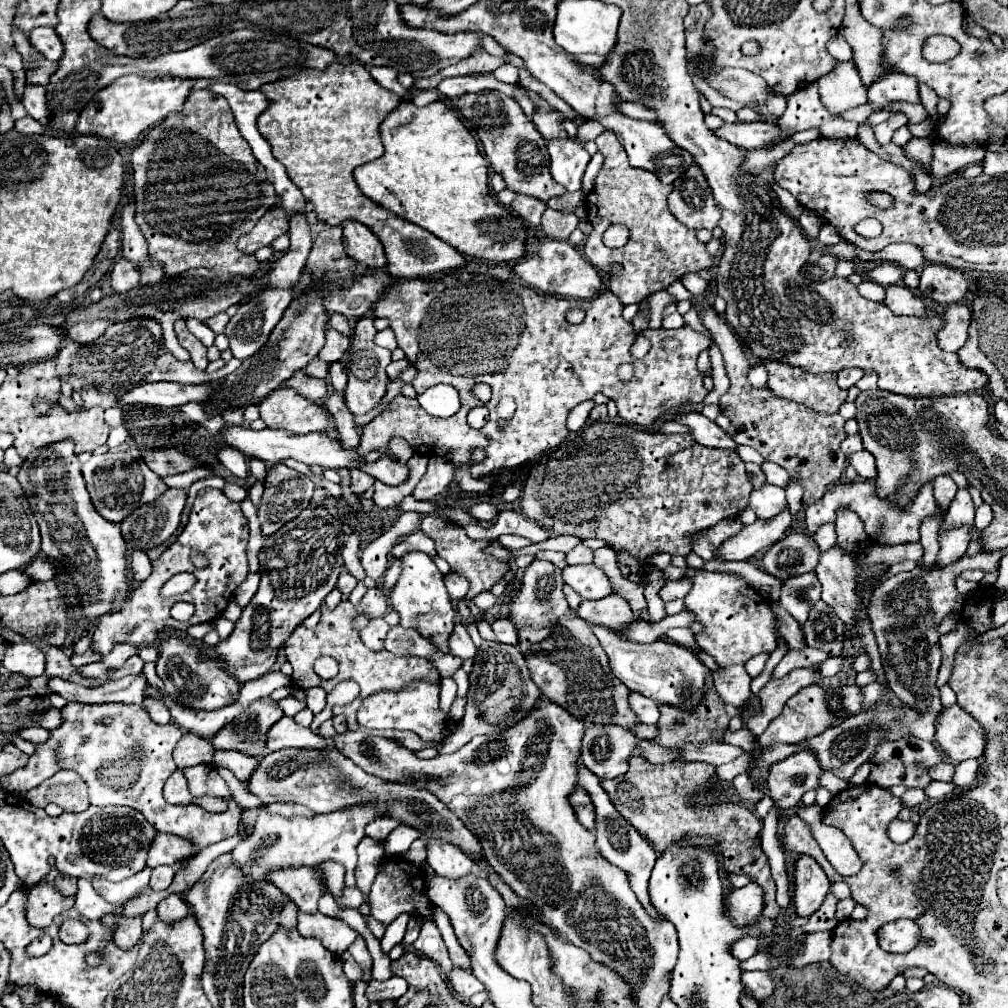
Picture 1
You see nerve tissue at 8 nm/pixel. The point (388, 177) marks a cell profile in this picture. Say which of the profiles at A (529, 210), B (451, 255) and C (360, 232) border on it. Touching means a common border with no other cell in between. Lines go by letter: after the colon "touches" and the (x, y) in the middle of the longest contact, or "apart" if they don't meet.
A: touches (518, 217)
B: touches (390, 210)
C: apart

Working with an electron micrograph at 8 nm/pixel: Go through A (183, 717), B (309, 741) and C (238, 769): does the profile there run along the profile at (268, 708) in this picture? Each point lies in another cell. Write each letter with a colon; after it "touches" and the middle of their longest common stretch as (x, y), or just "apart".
A: touches (219, 730)
B: touches (267, 731)
C: touches (240, 751)

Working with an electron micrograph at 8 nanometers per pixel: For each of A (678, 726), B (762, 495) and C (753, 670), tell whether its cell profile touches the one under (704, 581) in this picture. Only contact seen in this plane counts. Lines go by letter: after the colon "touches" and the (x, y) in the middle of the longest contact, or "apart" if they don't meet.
A: touches (726, 702)
B: apart
C: touches (750, 658)

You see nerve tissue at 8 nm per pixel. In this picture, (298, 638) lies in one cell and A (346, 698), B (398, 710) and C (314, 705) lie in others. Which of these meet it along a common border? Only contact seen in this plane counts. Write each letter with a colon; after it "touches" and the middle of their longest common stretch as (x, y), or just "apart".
A: touches (352, 700)
B: touches (390, 691)
C: touches (317, 686)

